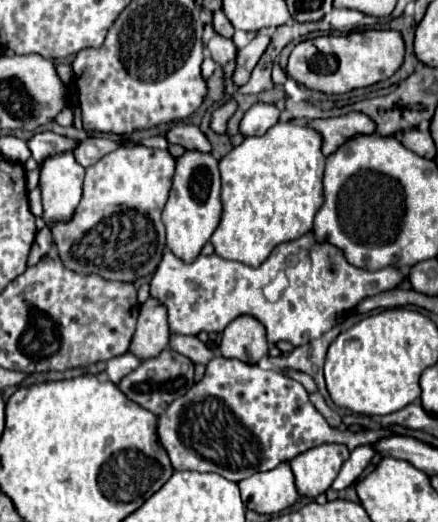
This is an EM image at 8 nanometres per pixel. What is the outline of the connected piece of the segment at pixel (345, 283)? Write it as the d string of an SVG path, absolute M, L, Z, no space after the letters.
M305 233L299 239L277 245L273 253L259 267L249 267L239 261L227 261L219 257L217 253L199 255L193 263L185 263L177 259L171 251L165 251L151 279L149 293L163 307L167 307L169 329L173 335L199 335L201 331L221 333L237 317L251 315L257 321L261 321L263 327L267 329L269 343L277 343L283 339L297 347L321 337L325 331L329 331L333 325L339 323L339 315L343 311L353 309L361 299L395 289L401 283L401 279L403 279L403 273L395 267L385 267L381 271L357 269L345 261L343 253L337 247L329 243L315 243L313 233Z

